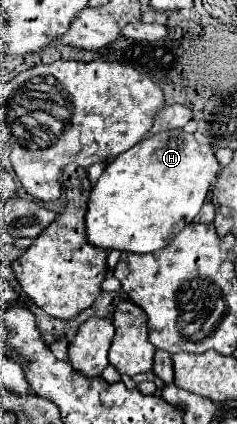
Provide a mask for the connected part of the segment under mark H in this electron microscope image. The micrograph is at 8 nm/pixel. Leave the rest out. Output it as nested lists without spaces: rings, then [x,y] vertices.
[[[171,129],[145,137],[129,151],[117,155],[107,165],[99,181],[93,185],[85,215],[89,243],[103,249],[119,249],[133,253],[151,253],[165,247],[169,243],[169,237],[179,233],[201,211],[203,201],[219,173],[219,167],[221,165],[215,157],[213,145],[199,143],[193,133],[187,133],[183,129]]]

